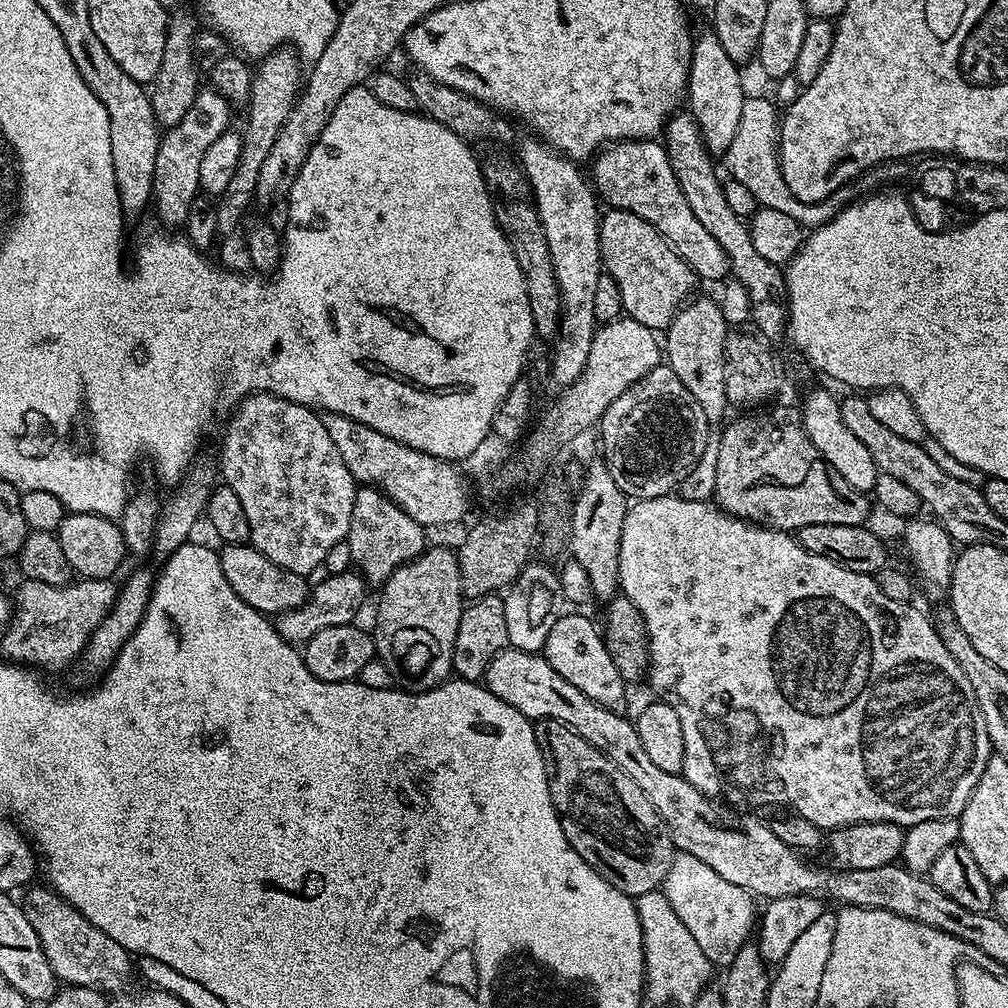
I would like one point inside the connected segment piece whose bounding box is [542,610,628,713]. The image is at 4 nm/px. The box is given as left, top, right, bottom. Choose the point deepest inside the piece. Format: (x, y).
(575, 646)

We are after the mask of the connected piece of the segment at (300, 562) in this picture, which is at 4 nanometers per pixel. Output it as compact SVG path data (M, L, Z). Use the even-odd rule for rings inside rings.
M254 392L236 405L231 416L218 472L246 509L250 543L270 562L308 576L323 565L335 545L348 539L356 479L326 434L323 419L308 405Z

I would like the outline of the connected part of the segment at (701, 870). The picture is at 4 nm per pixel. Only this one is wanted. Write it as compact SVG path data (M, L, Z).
M677 852L672 859L670 874L666 874L662 891L678 914L679 921L690 930L691 937L713 966L727 966L734 962L738 950L754 932L758 912L752 909L752 893L742 890L742 886L734 886L734 882L726 882L726 878L714 874L706 862L698 862L694 854L685 852Z

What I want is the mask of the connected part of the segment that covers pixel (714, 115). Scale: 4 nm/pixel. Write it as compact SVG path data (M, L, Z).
M710 30L697 35L692 41L692 61L688 71L687 103L690 105L696 125L700 127L702 138L713 157L723 157L742 117L742 106L746 97L741 69L726 55L722 42Z

